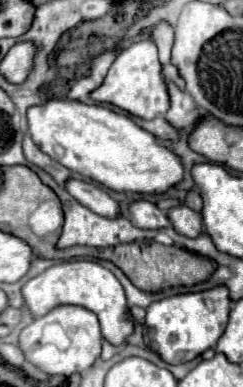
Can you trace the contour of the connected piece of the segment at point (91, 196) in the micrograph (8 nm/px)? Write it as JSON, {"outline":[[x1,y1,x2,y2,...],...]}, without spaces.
{"outline":[[71,178,65,188,73,198,77,198,83,206,91,208,95,214,101,214,105,218,115,218,115,214,121,214,119,202,113,200,105,190,89,184,89,182]]}

